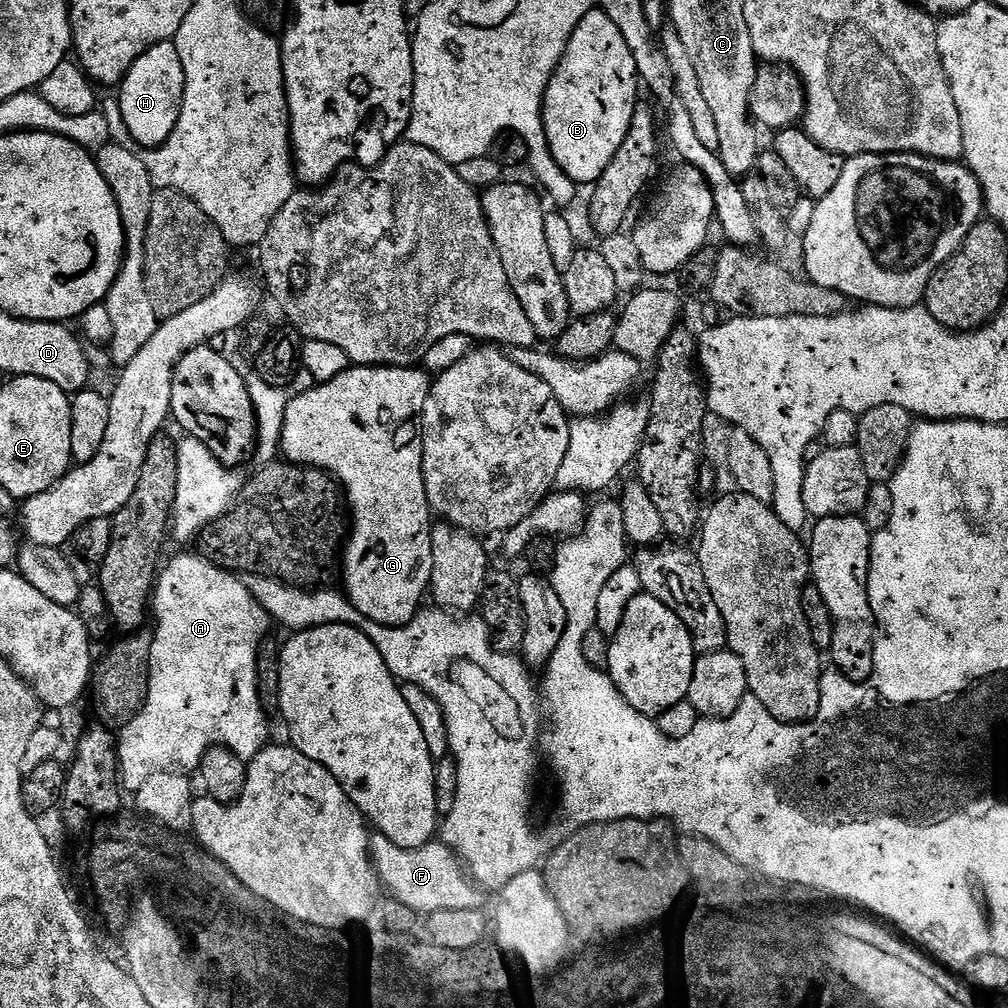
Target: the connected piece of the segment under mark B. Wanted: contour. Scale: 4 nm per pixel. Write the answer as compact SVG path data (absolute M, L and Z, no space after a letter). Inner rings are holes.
M588 12L578 22L544 95L544 129L550 154L577 186L595 185L618 154L638 103L636 84L636 63L622 30L604 12Z

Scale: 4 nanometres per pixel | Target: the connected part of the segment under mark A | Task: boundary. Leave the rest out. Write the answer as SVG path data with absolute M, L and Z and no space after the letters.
M203 555L176 556L172 561L165 563L159 569L154 595L150 601L151 611L156 612L156 628L154 627L154 638L149 658L149 696L145 704L132 720L124 724L118 732L118 751L120 754L120 779L129 793L135 794L146 782L148 776L155 772L170 772L173 770L188 770L184 768L199 769L202 758L212 748L228 748L238 758L250 762L269 743L268 720L269 717L260 705L258 698L258 686L256 685L256 659L260 653L261 644L265 643L268 627L273 627L274 621L268 617L266 610L250 594L248 585L239 575L233 574L227 568L220 568Z

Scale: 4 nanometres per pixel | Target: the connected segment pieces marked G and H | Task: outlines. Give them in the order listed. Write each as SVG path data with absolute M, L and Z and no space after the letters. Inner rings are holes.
M349 366L338 378L325 384L312 386L309 392L301 396L292 396L288 402L288 409L284 411L284 425L280 435L279 451L284 452L285 461L301 465L306 468L321 468L324 472L334 477L342 485L346 493L346 502L350 507L350 537L346 542L346 549L342 554L342 576L344 572L343 591L354 607L368 620L385 624L391 628L398 628L408 624L416 613L421 611L420 604L426 600L432 582L432 525L434 513L428 506L426 498L426 482L424 481L424 441L418 438L417 417L424 410L424 403L428 391L432 389L432 380L423 367L410 368L381 368L379 366Z
M163 40L150 46L150 50L142 53L134 66L130 66L118 85L118 103L126 130L137 145L141 144L141 149L162 146L168 141L170 134L174 134L185 90L186 70L182 70L182 58L178 58L178 50L171 40Z

